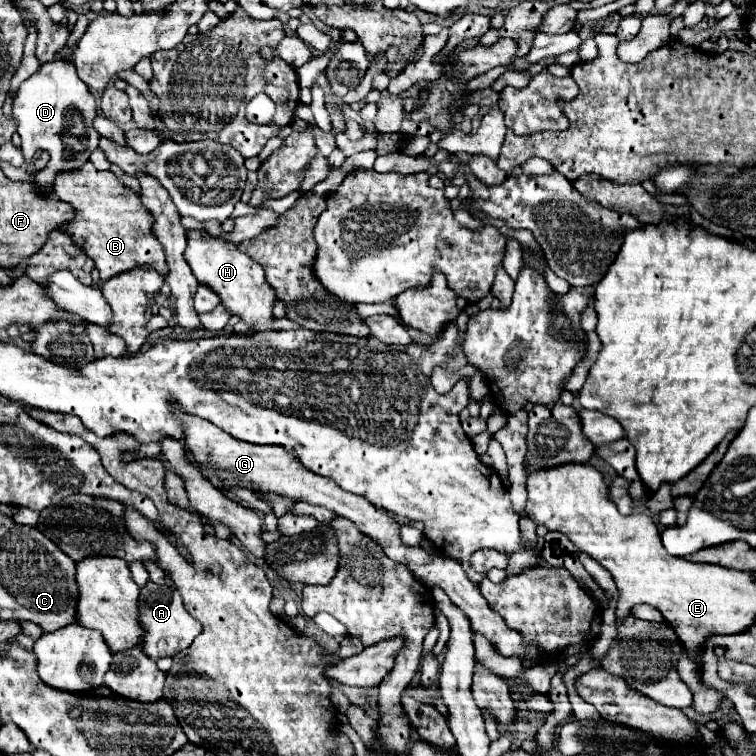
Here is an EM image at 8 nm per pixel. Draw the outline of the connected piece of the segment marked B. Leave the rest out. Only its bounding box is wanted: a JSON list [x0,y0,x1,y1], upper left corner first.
[52,162,168,282]

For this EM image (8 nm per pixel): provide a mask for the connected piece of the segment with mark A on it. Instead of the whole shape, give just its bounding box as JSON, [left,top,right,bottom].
[138,582,200,660]

